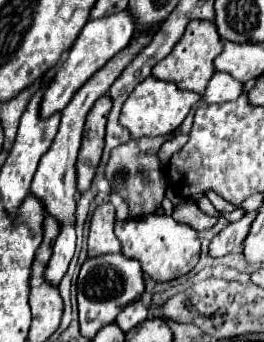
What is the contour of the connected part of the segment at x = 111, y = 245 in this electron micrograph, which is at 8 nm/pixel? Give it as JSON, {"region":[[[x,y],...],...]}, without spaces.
{"region":[[[111,203],[99,205],[91,217],[89,257],[121,251],[121,243],[113,233],[113,225],[115,225],[115,207]]]}

